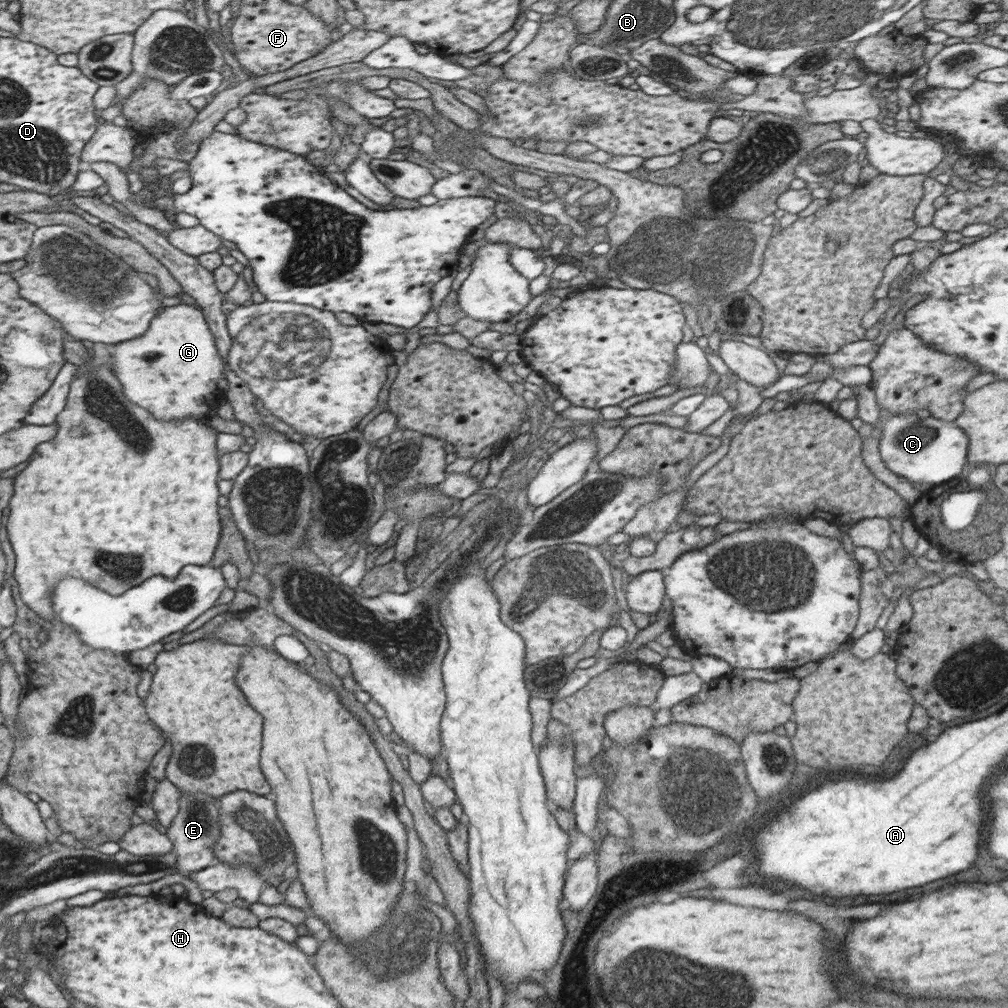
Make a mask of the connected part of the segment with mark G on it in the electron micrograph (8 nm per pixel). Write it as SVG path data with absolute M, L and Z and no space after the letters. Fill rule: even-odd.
M184 302L164 307L162 312L151 320L146 332L126 345L111 345L109 350L111 369L121 384L124 397L148 410L158 420L173 420L187 416L206 418L207 415L215 413L217 408L226 402L224 398L229 395L225 364L218 352L215 336L206 322L204 313L194 303Z

